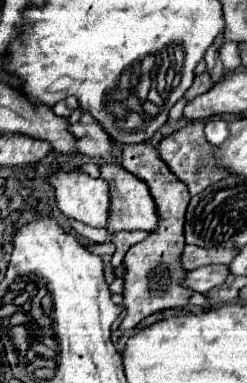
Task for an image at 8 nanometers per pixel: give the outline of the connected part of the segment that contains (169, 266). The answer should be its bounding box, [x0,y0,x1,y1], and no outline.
[119,142,193,332]

